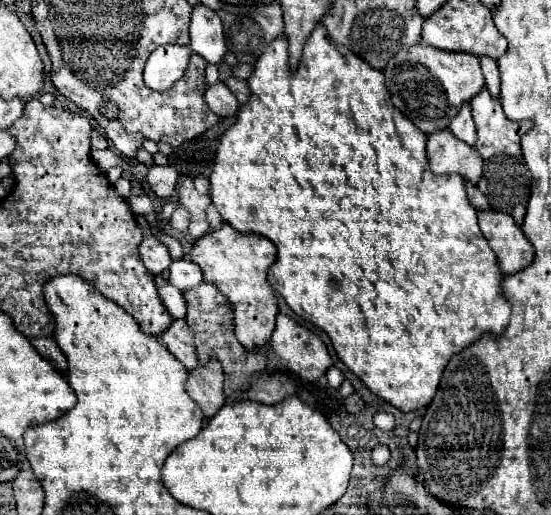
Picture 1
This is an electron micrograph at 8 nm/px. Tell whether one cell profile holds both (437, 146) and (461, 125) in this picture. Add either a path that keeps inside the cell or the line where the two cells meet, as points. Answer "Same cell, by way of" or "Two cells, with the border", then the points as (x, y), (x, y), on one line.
Two cells, with the border (449, 128), (452, 131), (452, 134), (456, 136), (456, 138), (463, 140), (464, 142), (466, 142), (466, 144), (470, 144), (470, 146), (474, 146)

